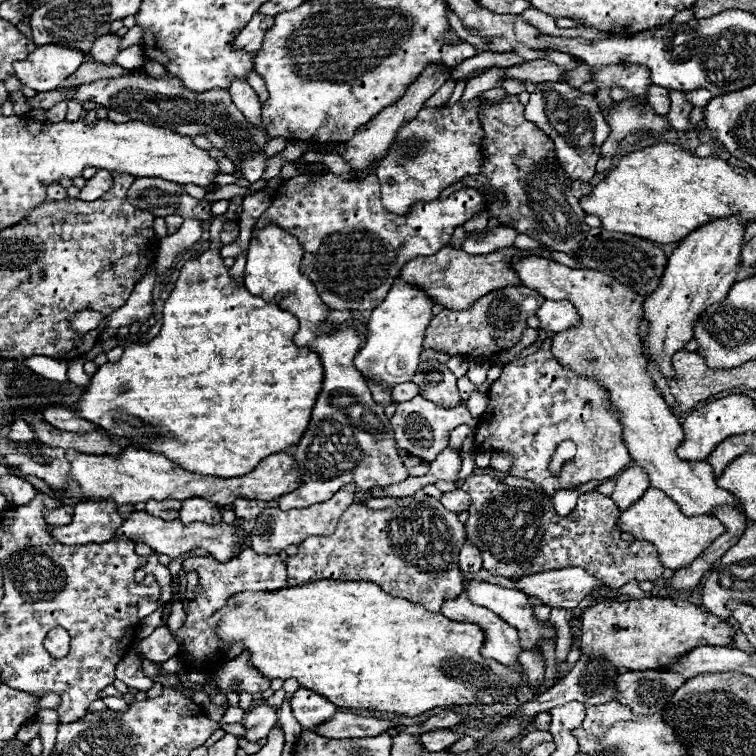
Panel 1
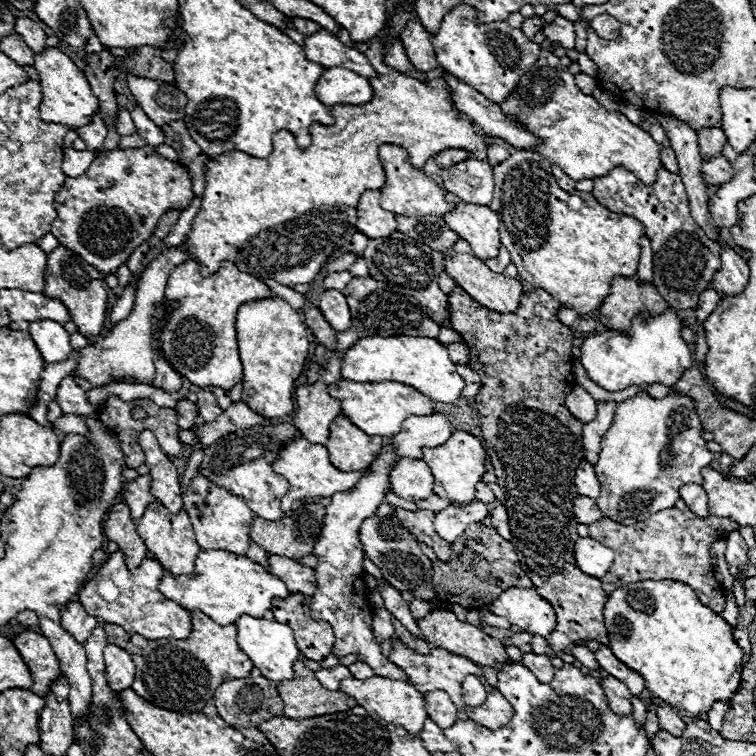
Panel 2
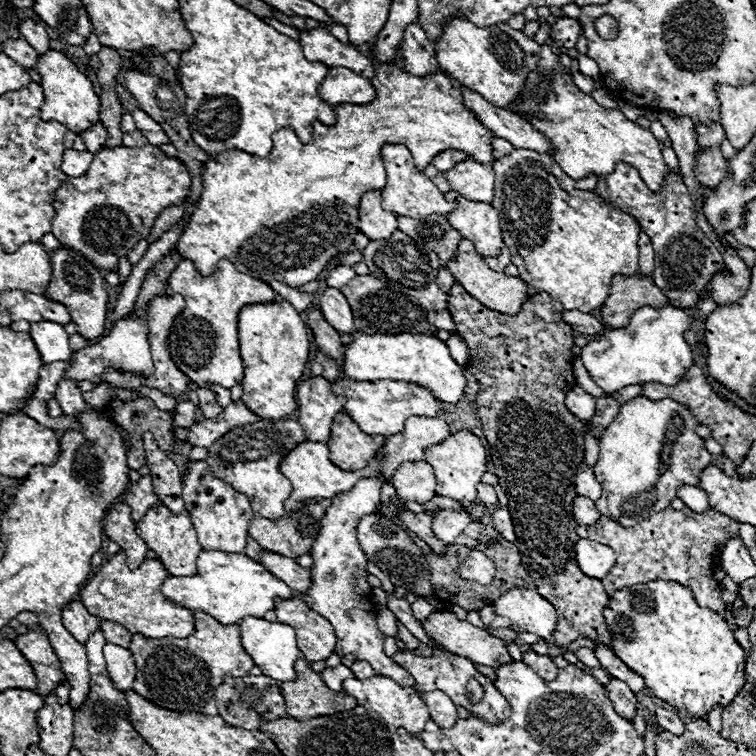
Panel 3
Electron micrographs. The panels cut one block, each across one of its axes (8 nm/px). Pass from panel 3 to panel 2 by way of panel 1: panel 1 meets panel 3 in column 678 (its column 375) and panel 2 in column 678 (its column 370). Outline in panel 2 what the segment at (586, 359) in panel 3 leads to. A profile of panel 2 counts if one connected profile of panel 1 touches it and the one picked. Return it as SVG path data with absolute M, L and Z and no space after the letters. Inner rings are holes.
M670 308L654 316L644 310L632 320L630 332L606 330L586 338L580 346L580 362L586 368L590 380L608 392L624 390L628 386L646 386L654 382L674 386L676 380L680 380L680 376L694 362L688 344L680 336L682 328L684 318L680 318Z

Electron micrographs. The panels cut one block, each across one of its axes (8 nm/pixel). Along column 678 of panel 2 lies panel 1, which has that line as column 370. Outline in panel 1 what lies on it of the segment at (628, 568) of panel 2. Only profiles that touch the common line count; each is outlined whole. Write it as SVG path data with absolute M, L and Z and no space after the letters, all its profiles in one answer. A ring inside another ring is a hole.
M416 492L412 496L398 498L392 506L382 510L368 510L366 506L352 504L340 518L336 532L330 536L310 536L298 546L296 556L288 556L288 586L308 584L312 580L366 580L378 584L384 592L396 598L404 598L422 604L426 610L440 612L446 598L456 598L464 590L462 572L458 568L458 552L466 542L464 524L454 512L448 512L440 500Z

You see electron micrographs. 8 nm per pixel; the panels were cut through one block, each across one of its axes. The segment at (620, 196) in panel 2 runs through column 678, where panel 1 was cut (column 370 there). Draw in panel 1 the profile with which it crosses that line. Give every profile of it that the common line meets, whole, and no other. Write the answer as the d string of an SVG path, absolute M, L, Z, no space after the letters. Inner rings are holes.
M302 174L296 178L286 180L278 190L270 204L270 208L262 214L252 236L268 222L276 222L280 228L288 230L292 236L298 238L300 246L304 248L304 264L302 274L316 284L318 294L332 310L370 310L382 304L384 296L388 294L394 278L400 274L402 266L416 258L416 256L432 256L450 242L454 228L464 226L476 214L486 210L488 194L496 198L496 194L488 188L466 188L462 186L460 192L450 194L446 200L434 202L420 202L410 208L408 216L398 216L388 212L380 202L380 186L376 176L368 176L362 184L356 180L346 182L334 174Z

